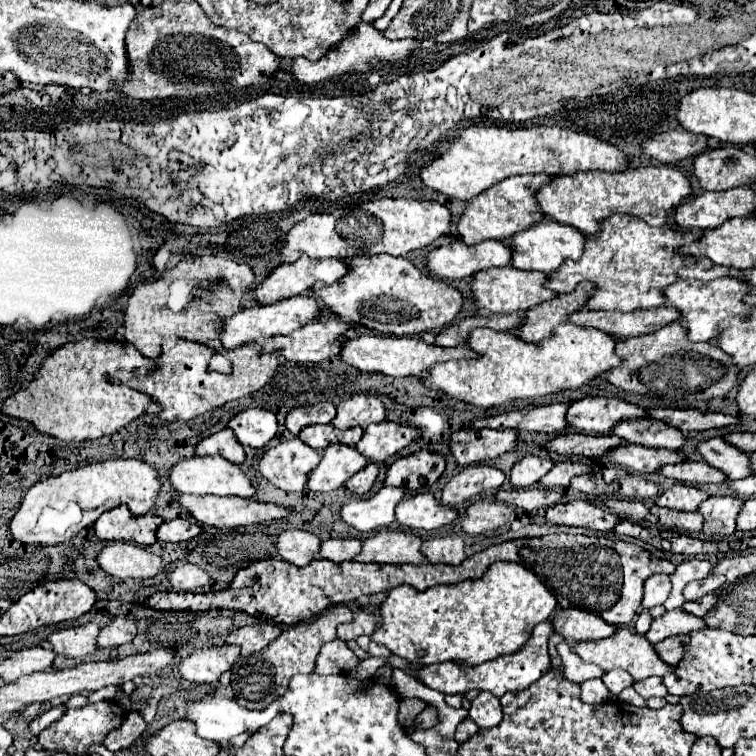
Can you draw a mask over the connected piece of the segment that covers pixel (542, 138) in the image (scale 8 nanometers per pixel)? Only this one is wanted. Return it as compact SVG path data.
M470 125L460 133L458 139L450 143L450 147L440 157L420 169L420 179L432 191L438 191L446 197L470 201L470 197L476 197L484 189L512 175L574 175L590 169L624 171L626 167L628 161L618 147L600 141L588 133L576 133L562 127L510 129Z

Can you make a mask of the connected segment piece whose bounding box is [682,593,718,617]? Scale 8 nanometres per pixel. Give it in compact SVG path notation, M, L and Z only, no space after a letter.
M708 593L708 595L704 595L704 597L696 599L696 601L686 601L682 605L682 609L688 611L688 613L694 613L696 617L704 617L708 613L708 609L712 609L716 605L716 601L718 601L718 595L716 593Z

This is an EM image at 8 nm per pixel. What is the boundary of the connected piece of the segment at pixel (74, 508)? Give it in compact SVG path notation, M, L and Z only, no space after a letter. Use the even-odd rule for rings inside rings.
M110 459L110 461L90 463L86 467L80 467L80 469L74 469L74 471L66 471L66 473L62 473L58 477L50 477L46 481L38 481L34 487L30 487L30 491L24 497L22 507L18 509L18 513L10 521L10 531L22 543L58 545L58 543L64 543L64 541L72 539L80 529L92 525L104 511L110 511L110 509L118 507L120 503L128 505L134 515L148 513L154 507L156 499L158 499L160 487L162 487L162 483L160 483L160 477L158 477L156 469L150 467L148 463L140 461L140 459Z

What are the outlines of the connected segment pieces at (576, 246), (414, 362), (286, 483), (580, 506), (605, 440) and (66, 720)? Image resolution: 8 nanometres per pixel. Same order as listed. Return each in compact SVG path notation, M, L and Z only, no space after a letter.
M544 219L536 225L532 225L526 231L514 233L512 239L508 241L510 249L512 249L512 261L510 267L514 269L522 269L522 271L542 271L542 273L552 273L560 267L562 261L566 259L574 259L578 261L582 257L584 251L584 235L578 229L572 229L568 225L558 225L556 221Z
M360 335L354 339L348 339L342 343L340 359L348 363L350 367L366 373L382 373L390 377L408 377L408 375L424 375L432 365L436 363L446 363L450 359L468 359L474 357L476 353L470 351L466 345L458 345L452 349L430 345L418 339L410 337L386 337L386 335Z
M294 437L266 451L260 459L260 473L278 489L304 491L308 485L308 473L318 463L318 451Z
M574 500L564 505L558 503L546 511L546 519L556 525L574 525L592 531L612 531L620 521L620 517L585 500Z
M566 433L558 435L548 443L548 451L556 451L562 455L582 455L588 459L598 459L608 453L608 449L616 449L626 441L616 435L582 435L582 433Z
M100 701L100 703L88 703L86 707L80 709L70 709L66 711L58 721L54 721L50 727L46 727L38 735L38 743L44 749L64 749L68 753L84 753L92 743L102 743L104 737L120 727L124 719L124 709L116 701Z

